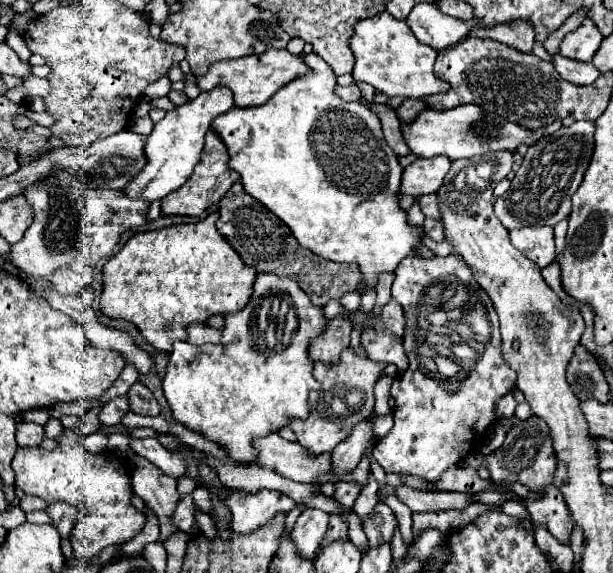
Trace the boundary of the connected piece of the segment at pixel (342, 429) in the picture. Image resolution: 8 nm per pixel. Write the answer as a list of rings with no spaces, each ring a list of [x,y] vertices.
[[[348,347],[348,351],[340,355],[340,363],[332,363],[332,367],[316,363],[316,379],[322,383],[322,389],[310,395],[310,417],[306,421],[290,423],[298,443],[312,453],[326,453],[342,443],[350,435],[352,425],[368,419],[368,415],[374,411],[374,385],[380,379],[384,367],[384,363],[380,365],[358,357],[352,347]]]

